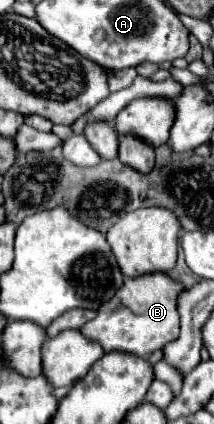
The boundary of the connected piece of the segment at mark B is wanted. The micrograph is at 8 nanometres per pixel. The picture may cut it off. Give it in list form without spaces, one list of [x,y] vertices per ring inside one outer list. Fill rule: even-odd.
[[[150,272],[136,278],[124,278],[122,288],[100,306],[94,320],[82,326],[84,336],[102,344],[106,352],[122,350],[136,356],[150,356],[154,350],[160,350],[162,344],[172,342],[180,332],[178,316],[178,296],[184,292],[184,284],[170,278],[166,272]],[[146,344],[146,346],[132,346]]]

